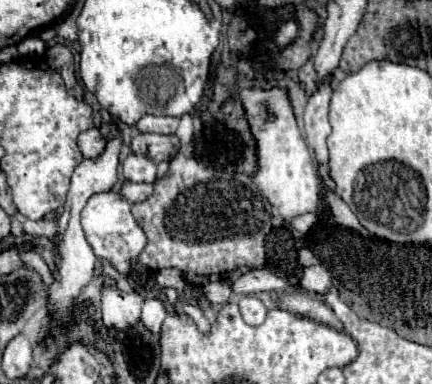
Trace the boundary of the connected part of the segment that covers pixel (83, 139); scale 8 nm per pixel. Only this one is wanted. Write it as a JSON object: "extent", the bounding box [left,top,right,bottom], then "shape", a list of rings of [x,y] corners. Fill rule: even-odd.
{"extent":[77,128,105,158],"shape":[[[89,128],[83,134],[79,134],[77,144],[79,144],[79,150],[81,150],[83,158],[95,158],[95,156],[99,156],[103,152],[105,138],[97,128]]]}

